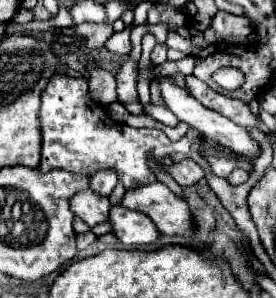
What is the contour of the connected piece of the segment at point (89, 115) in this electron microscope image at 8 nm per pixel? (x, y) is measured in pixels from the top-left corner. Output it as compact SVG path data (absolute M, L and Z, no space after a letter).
M55 73L41 93L39 123L41 123L41 165L39 165L41 171L47 173L53 169L65 169L79 175L93 175L99 169L113 167L121 177L125 189L157 181L145 161L149 151L155 151L155 159L159 161L163 155L171 151L191 147L191 141L187 137L183 137L179 143L173 143L163 131L135 129L123 123L119 125L109 117L109 113L99 103L95 101L91 103L85 77L71 77L63 73Z

